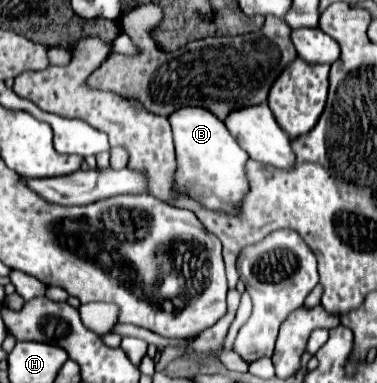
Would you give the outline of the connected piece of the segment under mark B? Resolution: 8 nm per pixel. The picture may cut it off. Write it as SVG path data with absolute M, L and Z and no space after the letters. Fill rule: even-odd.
M198 106L176 110L176 114L168 116L168 122L176 146L176 184L180 190L190 198L200 200L210 210L236 212L240 200L248 192L248 180L244 174L248 154L238 146L224 122L220 122L210 110L200 110Z

